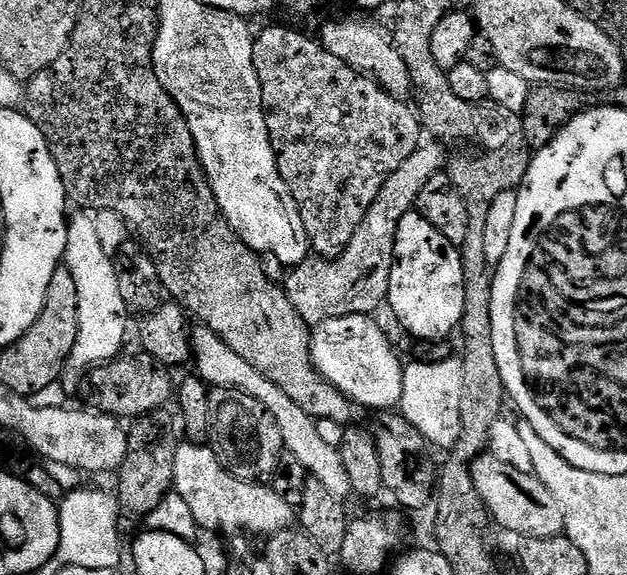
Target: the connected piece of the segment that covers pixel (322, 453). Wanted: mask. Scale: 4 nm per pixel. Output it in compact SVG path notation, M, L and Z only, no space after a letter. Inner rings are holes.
M197 325L191 331L191 341L195 373L201 381L217 390L241 390L246 396L254 396L254 400L261 402L270 412L270 416L274 416L282 432L285 451L291 457L297 458L308 469L309 475L326 484L329 492L339 500L344 500L348 493L353 493L354 487L344 467L344 461L340 458L339 449L327 445L318 436L314 419L302 407L294 404L294 400L290 400L290 396L286 396L282 388L266 380L266 376L262 376L262 372L258 372L254 364L246 364L246 360L242 360L242 356L238 356L238 352L234 352L234 348L230 348L230 344L226 344L226 340L222 340L209 326Z

